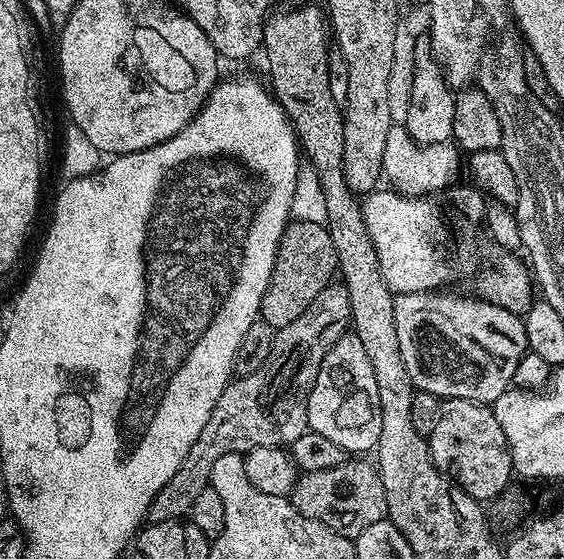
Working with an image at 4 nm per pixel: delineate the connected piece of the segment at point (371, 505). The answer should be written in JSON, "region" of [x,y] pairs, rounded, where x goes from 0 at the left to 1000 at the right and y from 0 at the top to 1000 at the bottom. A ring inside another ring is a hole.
{"region":[[[615,819],[610,828],[589,834],[582,841],[560,841],[530,850],[523,857],[521,877],[511,891],[521,900],[525,912],[539,919],[539,927],[553,927],[596,948],[605,959],[633,962],[645,948],[652,948],[652,941],[660,941],[660,934],[686,928],[688,891],[681,891],[681,862],[674,855],[668,835],[658,825],[656,830],[649,819]]]}

